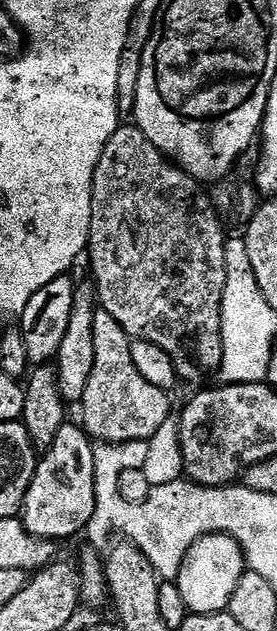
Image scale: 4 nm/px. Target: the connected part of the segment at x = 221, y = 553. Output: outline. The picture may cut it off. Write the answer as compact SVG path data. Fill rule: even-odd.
M222 533L206 535L190 547L180 568L178 586L182 599L193 614L225 612L245 572L244 552L239 542Z

